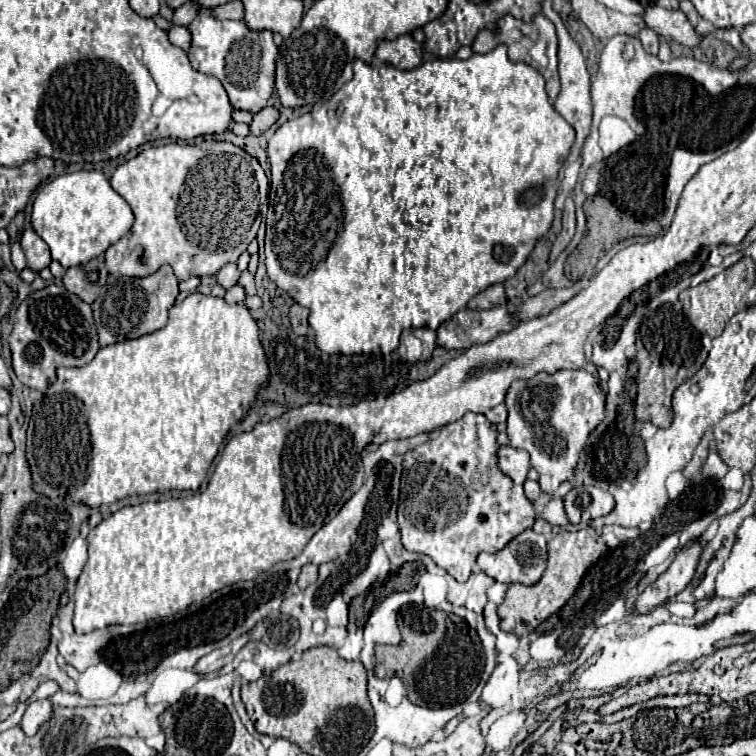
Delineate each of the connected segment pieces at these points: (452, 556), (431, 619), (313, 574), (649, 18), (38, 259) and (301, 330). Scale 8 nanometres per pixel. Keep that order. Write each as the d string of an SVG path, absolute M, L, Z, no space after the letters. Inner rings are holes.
M466 414L462 420L444 426L432 438L404 454L402 484L398 500L398 526L402 544L410 552L430 556L436 566L444 568L458 582L466 582L480 552L498 552L520 532L532 528L536 512L522 486L516 486L496 462L498 432L482 414Z
M404 608L400 612L400 630L402 639L397 646L375 647L377 661L375 675L378 678L392 678L394 676L402 679L408 690L408 700L416 706L428 706L428 708L442 708L452 704L450 700L458 698L464 700L474 692L474 688L480 682L480 676L484 672L484 650L478 642L470 636L470 626L466 620L452 614L452 634L448 632L448 614L442 610L426 610L426 608Z
M306 564L302 570L300 570L300 576L298 576L298 586L304 590L306 586L310 586L312 582L316 582L318 578L318 568L314 564Z
M648 6L642 14L642 20L656 34L674 38L684 46L696 46L700 42L700 34L690 26L688 18L680 10L666 10L662 6Z
M32 228L24 230L24 234L22 234L22 238L20 238L20 246L22 246L22 250L24 250L28 268L32 268L34 272L40 272L42 268L46 268L46 266L52 262L48 244L46 244Z
M294 304L290 308L290 326L292 326L292 330L296 334L300 334L300 336L306 334L308 332L308 310L298 306L298 304Z

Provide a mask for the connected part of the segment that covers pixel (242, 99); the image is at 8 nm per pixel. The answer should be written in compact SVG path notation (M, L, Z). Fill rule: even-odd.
M200 6L196 18L188 26L192 40L188 48L188 60L194 70L216 76L230 96L234 110L260 112L274 90L274 64L278 46L272 42L270 30L250 30L244 20L220 20L214 16L214 8Z

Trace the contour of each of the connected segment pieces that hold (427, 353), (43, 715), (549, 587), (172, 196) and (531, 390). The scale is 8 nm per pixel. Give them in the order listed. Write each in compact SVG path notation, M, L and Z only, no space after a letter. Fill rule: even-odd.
M416 328L416 330L412 330L412 334L416 338L420 338L422 340L422 346L424 346L420 360L428 360L432 356L434 348L436 348L436 332L434 330L428 330L428 328Z
M36 700L32 704L28 704L24 716L22 716L22 730L28 736L34 736L38 732L38 728L48 722L48 718L52 718L52 704L50 700Z
M584 528L578 532L558 532L548 542L548 568L542 580L534 586L522 586L522 584L510 584L504 602L498 606L500 616L500 628L504 632L512 632L516 636L528 636L534 632L546 618L556 614L568 598L576 592L576 586L580 584L584 572L606 552L608 546L596 534L594 528Z
M198 142L198 144L164 144L142 150L136 158L120 164L110 178L112 188L130 204L134 212L132 228L106 250L108 272L116 278L120 276L148 276L154 274L162 264L170 264L178 280L188 280L190 276L214 276L222 266L236 262L248 244L256 238L260 226L260 204L268 198L268 178L260 168L258 160L246 154L242 148L230 142ZM188 188L188 206L184 204L184 214L188 214L188 228L178 218L180 194Z
M560 370L552 376L540 372L530 380L516 380L510 386L506 394L510 446L530 454L532 466L540 472L542 492L554 494L564 480L572 478L580 446L604 420L604 400L598 378L586 370Z

